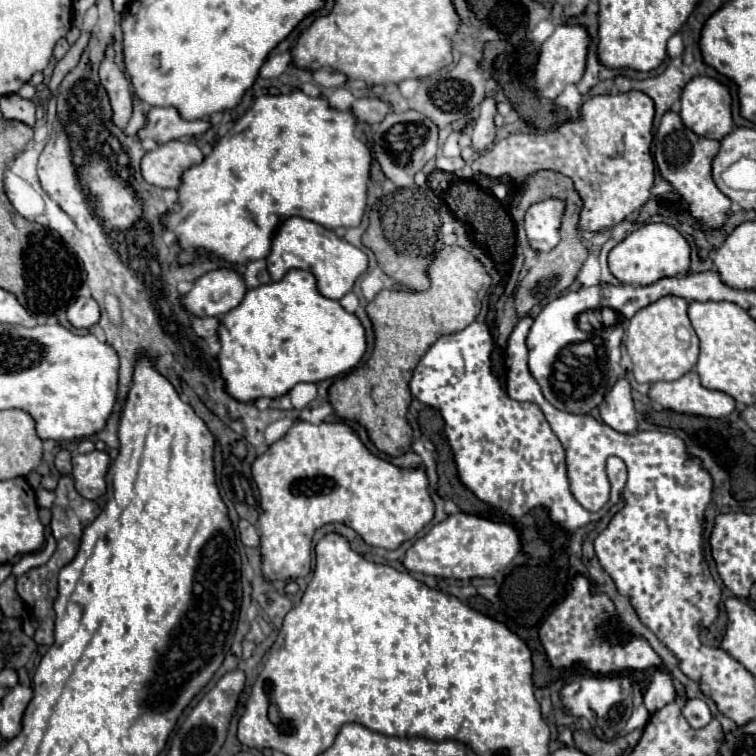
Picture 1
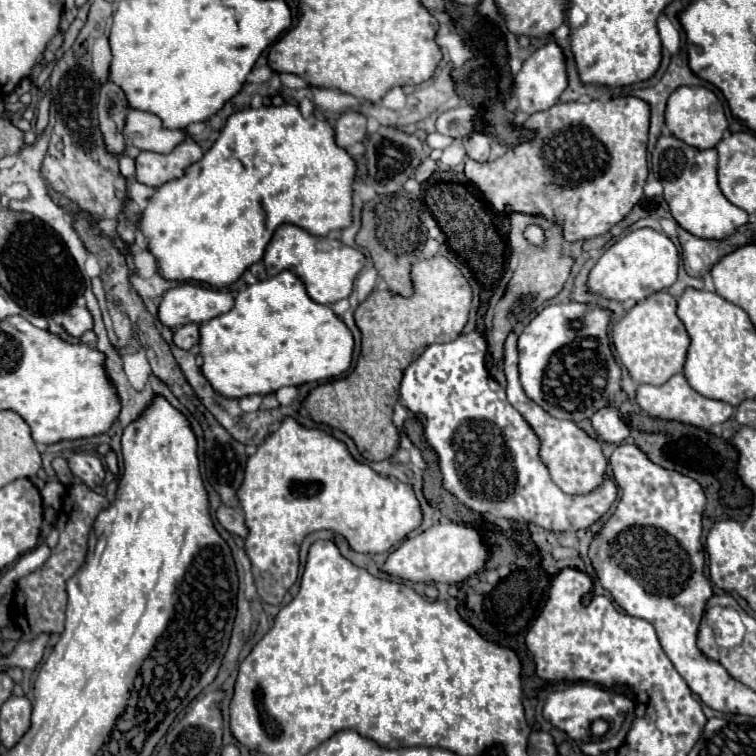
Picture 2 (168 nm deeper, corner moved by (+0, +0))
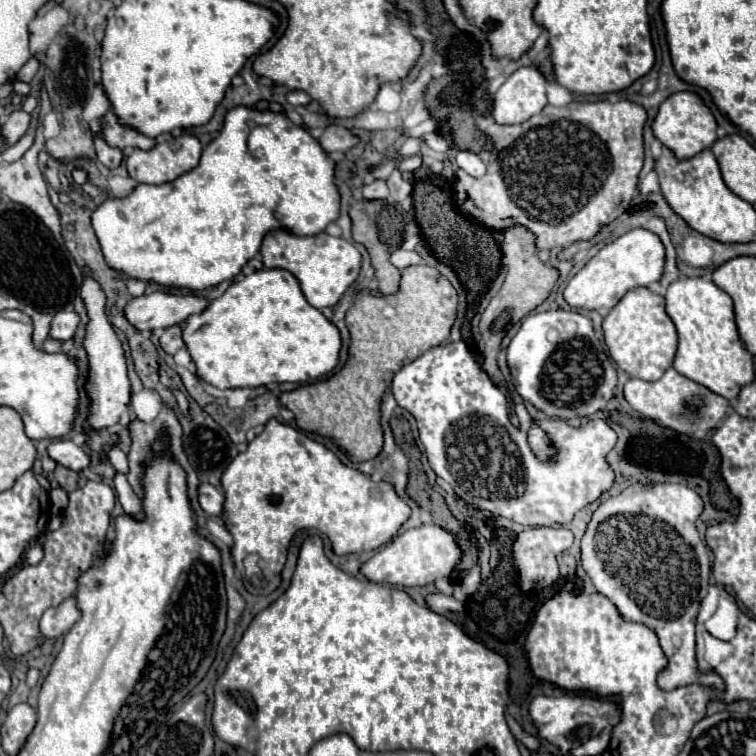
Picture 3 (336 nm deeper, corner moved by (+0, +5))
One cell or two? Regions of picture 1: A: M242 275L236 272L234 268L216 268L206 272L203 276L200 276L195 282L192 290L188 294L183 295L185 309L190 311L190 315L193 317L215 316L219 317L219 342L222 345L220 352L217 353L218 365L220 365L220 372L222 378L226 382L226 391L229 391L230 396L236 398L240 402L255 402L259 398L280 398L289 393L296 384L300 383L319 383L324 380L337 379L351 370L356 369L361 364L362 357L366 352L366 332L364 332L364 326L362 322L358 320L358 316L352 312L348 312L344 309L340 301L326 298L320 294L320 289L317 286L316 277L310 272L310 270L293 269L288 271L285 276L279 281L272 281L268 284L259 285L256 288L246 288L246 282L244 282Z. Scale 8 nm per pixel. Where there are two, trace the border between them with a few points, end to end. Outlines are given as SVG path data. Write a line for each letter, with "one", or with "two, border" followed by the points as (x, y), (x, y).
A: two, border (249, 288), (237, 305), (219, 317)

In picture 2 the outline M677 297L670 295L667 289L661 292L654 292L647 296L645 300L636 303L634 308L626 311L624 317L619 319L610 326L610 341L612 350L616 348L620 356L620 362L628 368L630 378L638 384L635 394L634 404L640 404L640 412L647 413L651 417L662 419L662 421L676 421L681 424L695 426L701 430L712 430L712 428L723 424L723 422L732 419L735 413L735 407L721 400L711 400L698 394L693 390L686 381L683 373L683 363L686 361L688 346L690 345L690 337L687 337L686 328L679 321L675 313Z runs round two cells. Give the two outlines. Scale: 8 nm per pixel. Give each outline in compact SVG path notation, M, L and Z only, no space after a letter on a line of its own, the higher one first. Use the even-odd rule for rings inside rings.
M667 289L661 292L654 292L647 296L645 300L636 303L634 308L626 311L624 317L619 319L610 326L610 341L612 350L616 348L620 356L620 362L628 368L630 378L638 384L649 384L651 386L660 386L668 382L674 374L683 373L683 363L686 361L688 346L690 345L690 337L687 337L686 328L679 321L675 313L677 297L670 295Z
M684 373L674 374L668 382L660 386L642 384L638 386L635 394L634 404L640 404L640 412L647 413L651 417L662 419L662 421L676 421L681 424L695 426L701 430L712 430L712 428L732 419L735 407L721 400L711 400L698 394L686 381Z

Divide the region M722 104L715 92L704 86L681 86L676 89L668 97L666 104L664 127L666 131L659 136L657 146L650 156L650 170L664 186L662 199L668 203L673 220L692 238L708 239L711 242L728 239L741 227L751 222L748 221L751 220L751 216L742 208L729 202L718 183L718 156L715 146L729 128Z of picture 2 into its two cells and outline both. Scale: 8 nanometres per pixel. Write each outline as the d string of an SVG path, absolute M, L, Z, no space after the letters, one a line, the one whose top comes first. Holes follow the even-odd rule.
M681 86L668 97L664 130L695 150L715 148L729 128L722 104L715 92L704 86Z
M663 132L650 156L650 170L662 182L663 196L673 220L694 239L717 242L733 236L741 227L750 224L751 216L729 202L720 190L717 177L718 156L715 148L695 150L672 134Z

